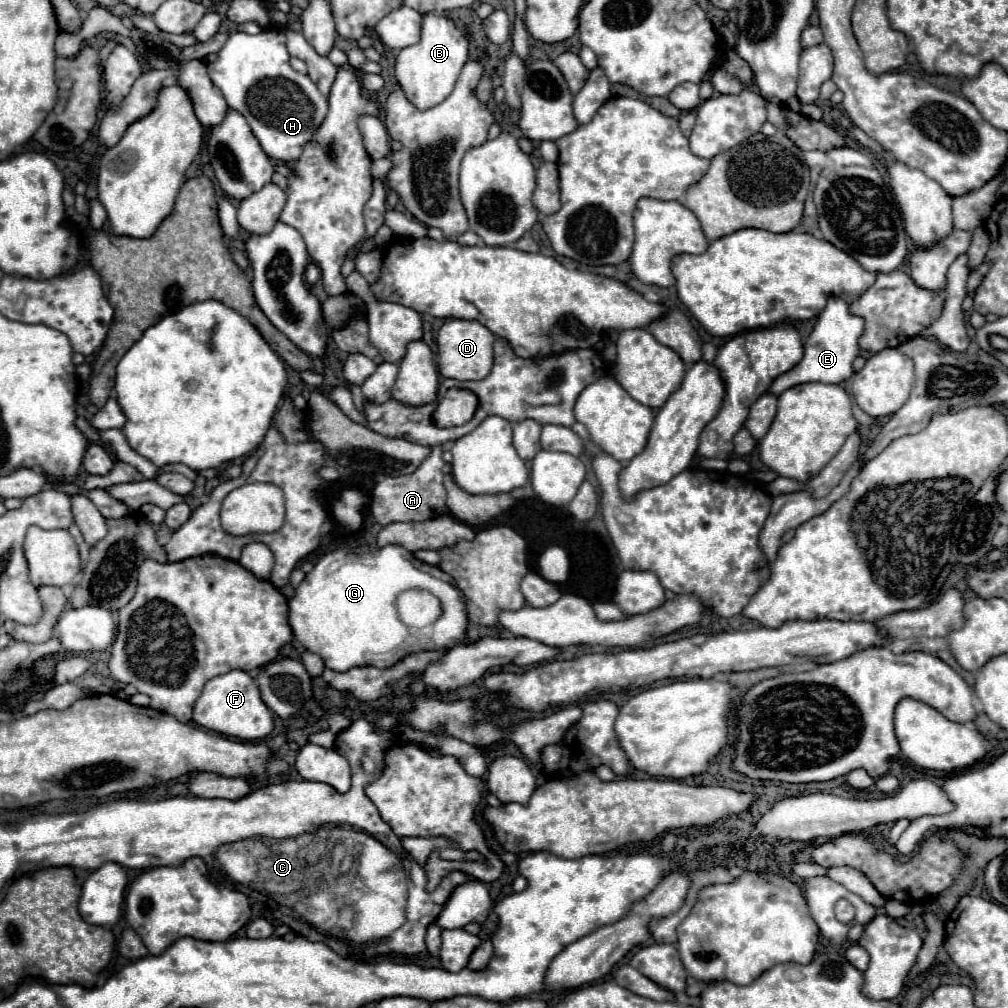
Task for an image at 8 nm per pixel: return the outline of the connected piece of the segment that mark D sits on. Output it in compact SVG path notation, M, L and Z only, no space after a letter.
M448 319L436 337L438 343L438 371L442 377L452 377L458 381L472 381L472 379L484 379L494 365L494 355L492 355L492 345L494 345L494 335L490 329L480 325L478 321L466 321L466 319Z

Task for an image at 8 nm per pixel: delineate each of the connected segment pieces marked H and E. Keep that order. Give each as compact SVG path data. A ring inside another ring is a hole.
M280 27L264 29L258 35L232 33L218 59L208 63L208 75L228 105L244 115L262 149L274 161L298 161L304 145L312 141L328 113L328 99L322 97L312 79L290 67L286 33Z
M830 297L826 309L818 315L818 321L810 333L810 337L804 341L804 357L798 365L794 365L790 371L780 375L772 387L770 393L780 395L782 391L800 385L800 383L810 383L810 381L820 381L820 383L842 383L852 377L854 369L852 363L860 355L860 337L864 335L864 319L850 313L848 305L840 297Z

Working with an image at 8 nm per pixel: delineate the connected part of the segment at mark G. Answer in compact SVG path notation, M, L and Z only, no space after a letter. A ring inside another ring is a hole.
M388 545L364 555L344 553L342 549L324 555L290 599L290 625L296 641L320 655L332 671L362 665L390 667L414 651L454 647L464 637L468 623L462 593L454 585L424 573L426 567L408 561L408 553L400 545ZM406 589L428 589L442 601L444 613L430 627L430 635L422 635L422 643L402 625L394 607L396 595Z

